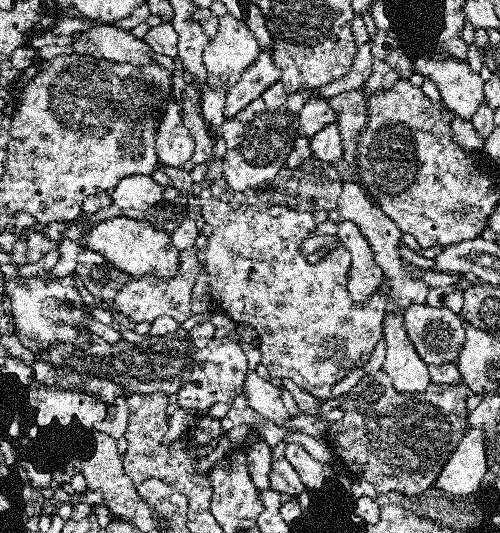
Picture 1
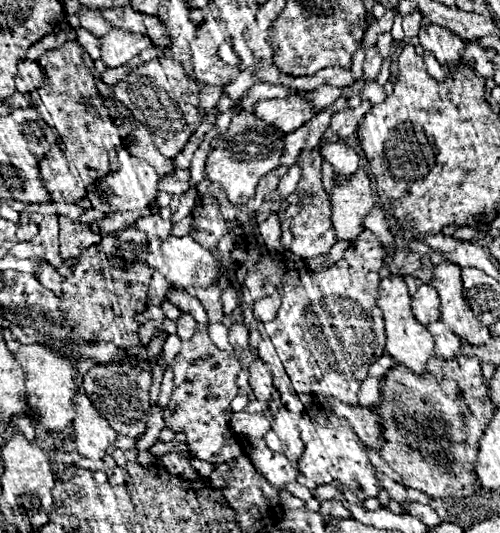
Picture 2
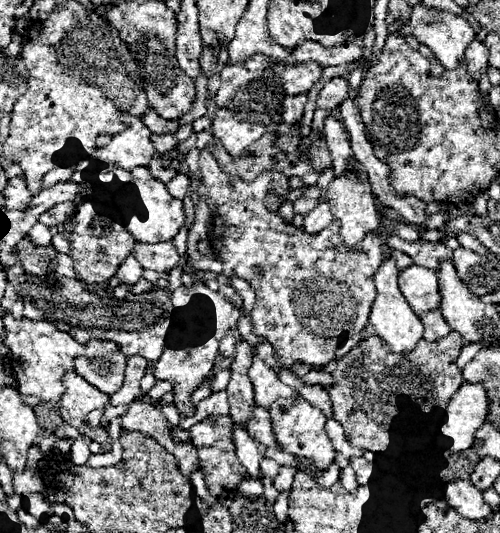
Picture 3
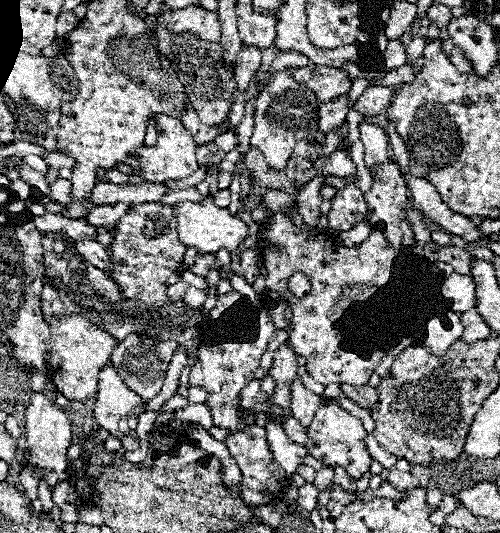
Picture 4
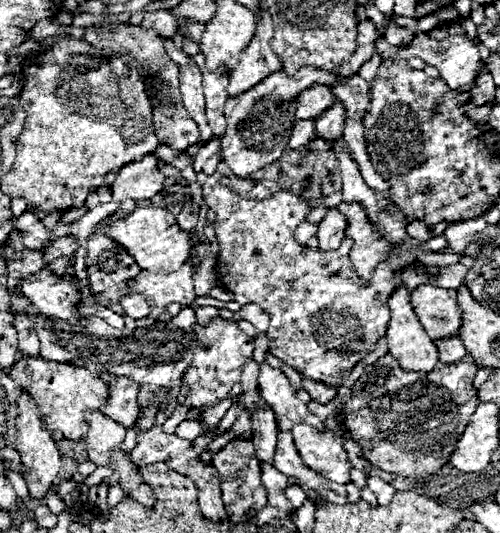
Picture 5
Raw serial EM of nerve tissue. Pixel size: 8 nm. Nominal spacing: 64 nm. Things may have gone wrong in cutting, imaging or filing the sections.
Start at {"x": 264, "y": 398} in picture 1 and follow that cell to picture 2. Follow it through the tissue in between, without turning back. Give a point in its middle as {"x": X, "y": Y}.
{"x": 285, "y": 422}

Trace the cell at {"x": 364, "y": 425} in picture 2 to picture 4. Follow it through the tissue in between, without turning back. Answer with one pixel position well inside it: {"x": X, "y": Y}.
{"x": 368, "y": 398}

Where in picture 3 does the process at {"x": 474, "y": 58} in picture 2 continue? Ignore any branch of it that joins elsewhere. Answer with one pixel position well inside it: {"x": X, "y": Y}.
{"x": 476, "y": 58}

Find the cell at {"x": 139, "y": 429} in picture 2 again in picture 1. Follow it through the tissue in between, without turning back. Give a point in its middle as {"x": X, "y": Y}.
{"x": 115, "y": 427}

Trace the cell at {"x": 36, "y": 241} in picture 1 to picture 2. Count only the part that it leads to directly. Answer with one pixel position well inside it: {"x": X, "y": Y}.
{"x": 29, "y": 231}

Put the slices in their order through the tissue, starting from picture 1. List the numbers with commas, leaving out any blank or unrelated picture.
1, 5, 3, 4, 2

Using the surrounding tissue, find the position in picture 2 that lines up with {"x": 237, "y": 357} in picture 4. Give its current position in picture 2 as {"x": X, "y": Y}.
{"x": 213, "y": 390}

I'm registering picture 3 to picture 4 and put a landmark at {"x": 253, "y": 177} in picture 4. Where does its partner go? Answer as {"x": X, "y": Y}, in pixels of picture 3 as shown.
{"x": 209, "y": 170}

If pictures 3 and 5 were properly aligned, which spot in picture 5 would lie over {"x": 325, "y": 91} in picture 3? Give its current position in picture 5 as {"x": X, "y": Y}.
{"x": 330, "y": 115}

